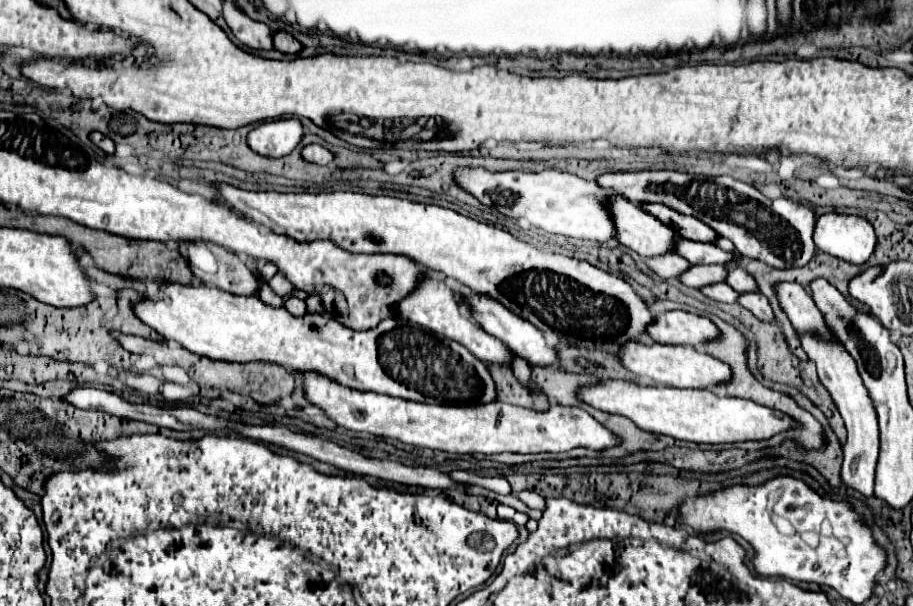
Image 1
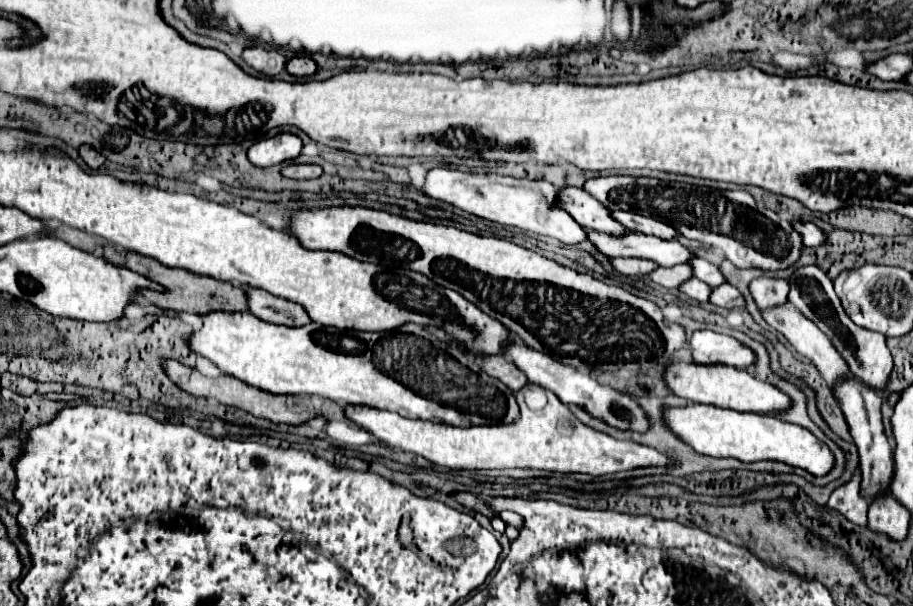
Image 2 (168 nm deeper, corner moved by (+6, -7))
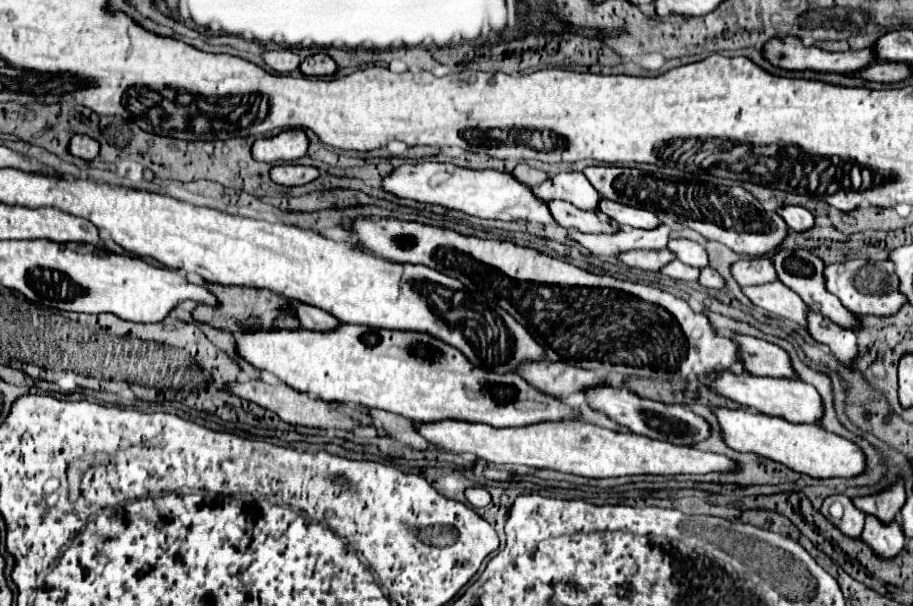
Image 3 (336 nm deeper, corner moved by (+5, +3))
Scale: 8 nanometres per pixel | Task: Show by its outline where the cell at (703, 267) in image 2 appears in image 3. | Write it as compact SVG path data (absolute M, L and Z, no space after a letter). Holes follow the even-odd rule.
M671 239L667 247L669 247L671 253L675 253L675 257L679 261L683 261L687 265L693 265L697 269L709 265L705 249L699 243L695 243L695 241L689 241L689 239Z

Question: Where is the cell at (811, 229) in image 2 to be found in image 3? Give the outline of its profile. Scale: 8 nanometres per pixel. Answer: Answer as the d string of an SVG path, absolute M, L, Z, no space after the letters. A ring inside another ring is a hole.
M783 205L777 209L777 213L793 231L807 231L807 227L813 227L813 221L815 221L813 213L799 205Z

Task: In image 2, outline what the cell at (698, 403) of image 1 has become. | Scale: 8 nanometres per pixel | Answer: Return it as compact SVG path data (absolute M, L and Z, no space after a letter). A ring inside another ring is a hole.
M684 405L684 407L664 407L664 425L696 453L710 457L736 457L744 463L776 459L792 467L802 467L812 475L826 475L834 465L832 451L814 437L808 429L782 421L774 415L760 413L738 413L734 409L720 409L714 405Z

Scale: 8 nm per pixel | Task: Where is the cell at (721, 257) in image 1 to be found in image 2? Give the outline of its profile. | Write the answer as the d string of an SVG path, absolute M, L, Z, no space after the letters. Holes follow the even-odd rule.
M588 233L588 239L606 257L640 257L652 259L660 267L690 263L696 255L678 241L662 241L644 233L628 233L626 237L610 237L606 233Z

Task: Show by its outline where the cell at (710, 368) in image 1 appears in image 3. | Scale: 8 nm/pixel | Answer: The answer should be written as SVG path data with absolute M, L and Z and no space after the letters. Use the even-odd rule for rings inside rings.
M733 371L717 373L717 377L709 385L713 391L729 397L753 411L783 417L789 423L821 423L823 417L823 399L817 389L809 383L787 383L787 379L767 379L755 375L735 375Z

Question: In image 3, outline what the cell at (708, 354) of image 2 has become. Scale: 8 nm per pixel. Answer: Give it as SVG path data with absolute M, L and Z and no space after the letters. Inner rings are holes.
M735 335L735 341L739 343L739 355L745 369L749 369L753 375L795 381L799 379L799 373L793 369L791 357L783 347L745 335Z

